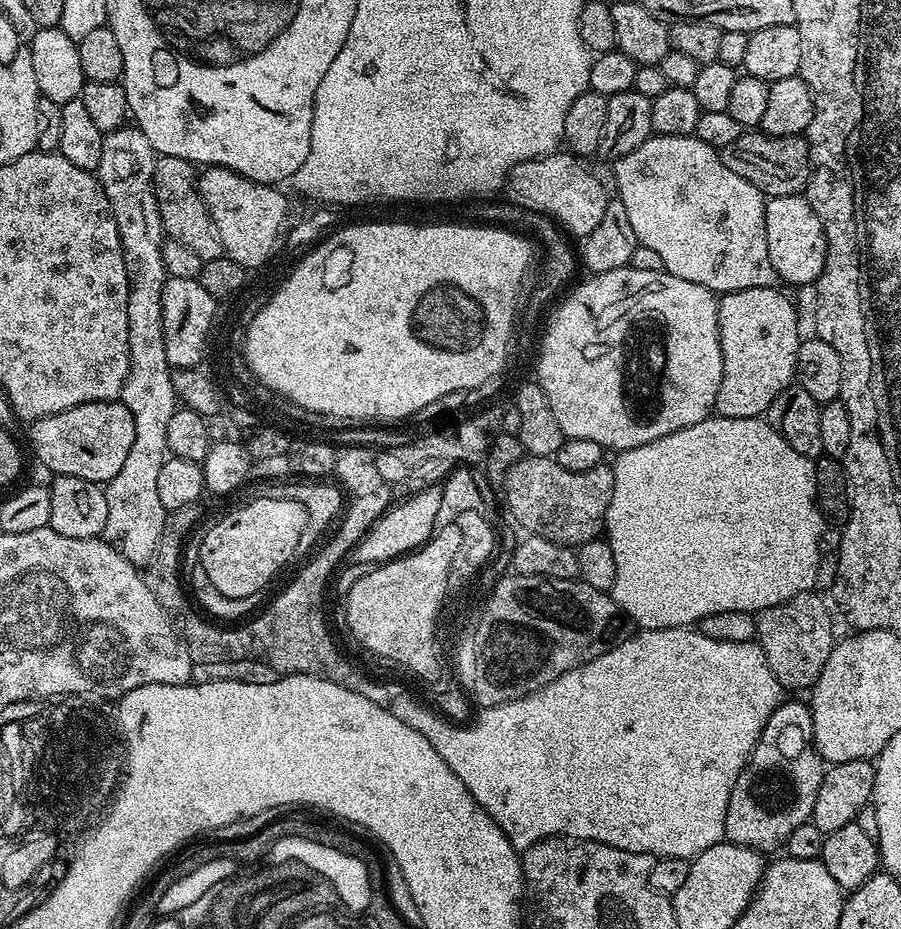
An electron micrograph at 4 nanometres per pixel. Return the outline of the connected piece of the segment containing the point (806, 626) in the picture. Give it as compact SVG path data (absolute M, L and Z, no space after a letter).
M817 594L796 595L755 615L757 641L770 662L774 676L787 691L809 689L836 643L832 618L825 602Z

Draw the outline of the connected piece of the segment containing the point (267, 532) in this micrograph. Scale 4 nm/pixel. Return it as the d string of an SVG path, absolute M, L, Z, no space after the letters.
M258 498L241 503L241 508L228 512L208 533L200 544L199 567L206 570L206 578L226 594L226 598L246 598L263 593L263 588L279 574L284 563L295 557L302 530L306 530L306 510L298 502L282 498Z

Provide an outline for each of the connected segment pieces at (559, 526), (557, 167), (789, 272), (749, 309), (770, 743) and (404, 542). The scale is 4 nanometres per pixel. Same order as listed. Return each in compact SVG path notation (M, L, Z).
M525 455L524 459L519 460L506 474L502 495L504 495L505 502L508 503L509 514L525 528L523 530L525 533L550 538L550 542L558 542L576 548L599 535L603 527L605 512L613 498L613 488L611 465L603 463L590 471L571 472L563 468L554 458Z
M557 150L547 156L541 156L538 160L527 160L526 162L522 162L518 166L514 166L512 168L512 173L508 175L506 181L506 189L508 188L507 199L518 208L525 208L531 212L538 212L540 215L548 217L549 220L559 225L565 233L571 234L571 232L573 232L573 234L576 235L576 238L583 238L586 234L590 234L590 230L594 230L594 226L598 226L598 221L602 218L602 214L606 214L606 206L610 199L609 193L604 193L607 191L605 185L601 184L599 175L597 175L595 171L591 172L591 170L584 164L587 163L581 162L577 157L564 150Z
M807 195L799 196L773 196L764 205L766 210L766 250L770 250L770 262L774 266L777 277L788 284L815 285L824 273L828 243L822 222L818 214L810 206Z
M779 287L771 288L751 288L750 290L738 290L737 292L726 292L718 300L718 330L720 331L720 345L722 346L722 366L724 367L724 377L718 386L718 398L716 399L715 415L725 416L726 418L760 418L765 415L774 402L774 398L789 384L793 383L796 375L796 359L802 333L800 333L800 320L796 317L796 308L792 305L792 300L784 292L779 292Z
M787 701L770 714L756 749L738 782L734 782L724 823L727 843L754 848L764 854L767 848L787 845L790 834L811 821L814 798L818 798L818 786L822 786L826 771L825 761L820 759L815 747L804 748L811 734L812 710L807 703Z
M440 484L430 485L428 488L422 489L421 492L413 492L408 498L409 500L404 500L401 504L393 503L388 511L372 525L371 530L352 548L350 560L353 560L356 564L368 564L364 566L387 564L389 560L395 560L398 556L406 556L408 553L416 551L432 536L438 527L436 523L438 510L442 510Z

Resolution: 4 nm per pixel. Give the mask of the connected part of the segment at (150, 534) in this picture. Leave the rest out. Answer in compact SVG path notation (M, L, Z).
M125 126L105 135L102 162L98 162L94 173L112 207L126 262L130 370L124 383L122 402L134 418L134 446L130 446L122 470L118 470L106 485L108 513L102 536L137 566L152 563L165 537L166 513L158 498L158 470L162 470L168 452L166 426L170 426L170 418L178 407L174 369L168 362L162 324L162 286L169 275L168 267L164 265L166 233L160 217L160 202L152 187L157 159L158 154L150 146L146 134L135 126Z

